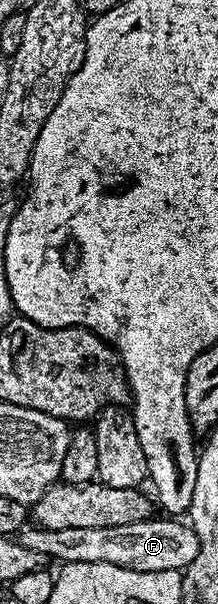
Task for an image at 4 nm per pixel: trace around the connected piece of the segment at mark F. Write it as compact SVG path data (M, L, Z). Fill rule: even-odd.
M153 516L138 524L122 524L118 528L46 530L32 524L20 531L18 541L34 552L42 552L45 559L57 558L57 563L60 564L109 562L122 568L130 568L134 572L183 572L188 569L190 560L194 560L194 556L198 556L200 551L198 536L193 532L191 525L168 516Z

